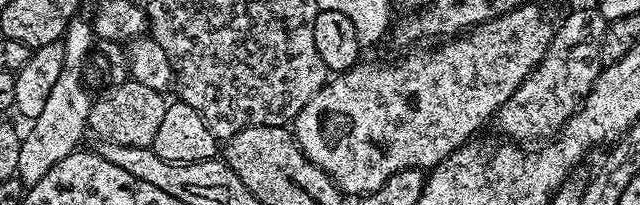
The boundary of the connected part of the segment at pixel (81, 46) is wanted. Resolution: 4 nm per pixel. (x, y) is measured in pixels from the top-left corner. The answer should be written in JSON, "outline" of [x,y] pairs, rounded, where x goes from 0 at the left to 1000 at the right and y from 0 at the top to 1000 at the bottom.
{"outline":[[[123,78],[106,117],[103,180],[97,190],[100,332],[94,332],[94,376],[88,385],[88,410],[81,424],[81,454],[75,463],[75,493],[63,541],[63,566],[50,580],[45,600],[47,639],[42,654],[39,639],[33,659],[31,780],[25,863],[36,912],[45,917],[69,878],[69,859],[75,859],[75,839],[89,790],[123,727],[122,688],[138,654],[144,459],[134,444],[131,346],[136,337],[141,249],[147,239],[150,190],[145,122],[136,93],[133,107],[131,88]]]}

